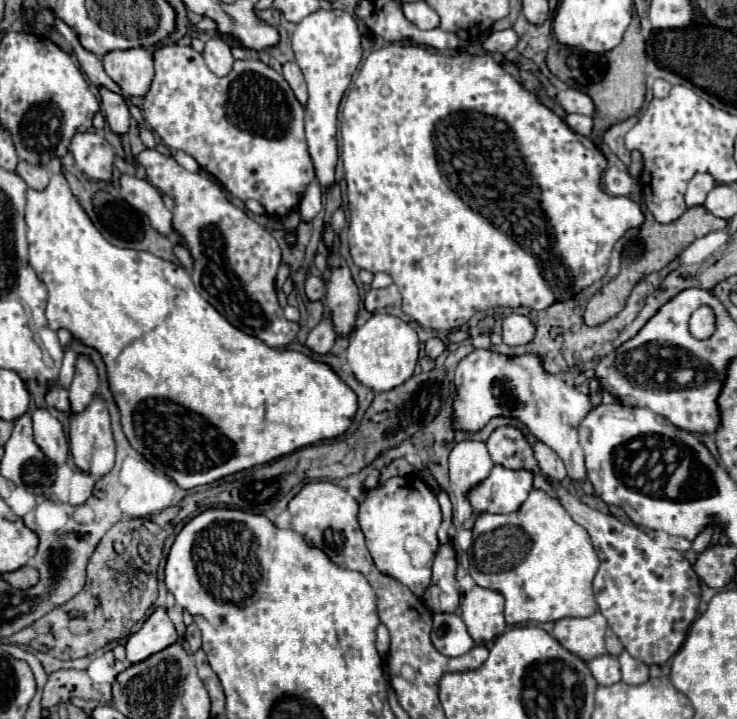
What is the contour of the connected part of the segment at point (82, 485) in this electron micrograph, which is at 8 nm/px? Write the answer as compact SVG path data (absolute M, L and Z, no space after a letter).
M76 471L70 481L70 505L82 505L90 497L94 481L96 479L92 475L84 471Z

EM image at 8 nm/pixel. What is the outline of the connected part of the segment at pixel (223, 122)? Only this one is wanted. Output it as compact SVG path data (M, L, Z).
M164 45L164 47L158 47L154 51L154 79L152 79L152 85L148 89L148 93L144 95L144 119L150 123L150 127L160 135L160 139L174 151L184 151L188 155L192 155L198 165L208 171L210 175L214 175L234 197L246 201L246 199L256 199L258 203L262 203L266 207L266 211L270 215L276 215L276 217L284 217L286 213L298 209L298 203L302 199L302 193L306 191L308 183L314 181L314 167L312 167L312 161L310 161L310 155L308 155L308 145L306 145L306 137L304 137L304 107L298 105L298 99L294 97L290 85L286 83L286 79L276 73L272 67L264 65L264 63L252 63L252 61L258 61L258 59L240 59L232 65L232 71L226 75L226 77L216 77L208 67L206 63L202 61L202 55L198 51L194 51L190 45Z

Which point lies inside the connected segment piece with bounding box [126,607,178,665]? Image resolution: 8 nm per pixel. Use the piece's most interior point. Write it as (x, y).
(157, 633)

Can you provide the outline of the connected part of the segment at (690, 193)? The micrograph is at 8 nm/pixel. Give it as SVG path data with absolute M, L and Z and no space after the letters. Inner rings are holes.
M696 173L690 183L688 183L688 191L686 191L686 205L688 207L696 207L702 205L706 201L706 195L714 189L716 181L710 173Z

